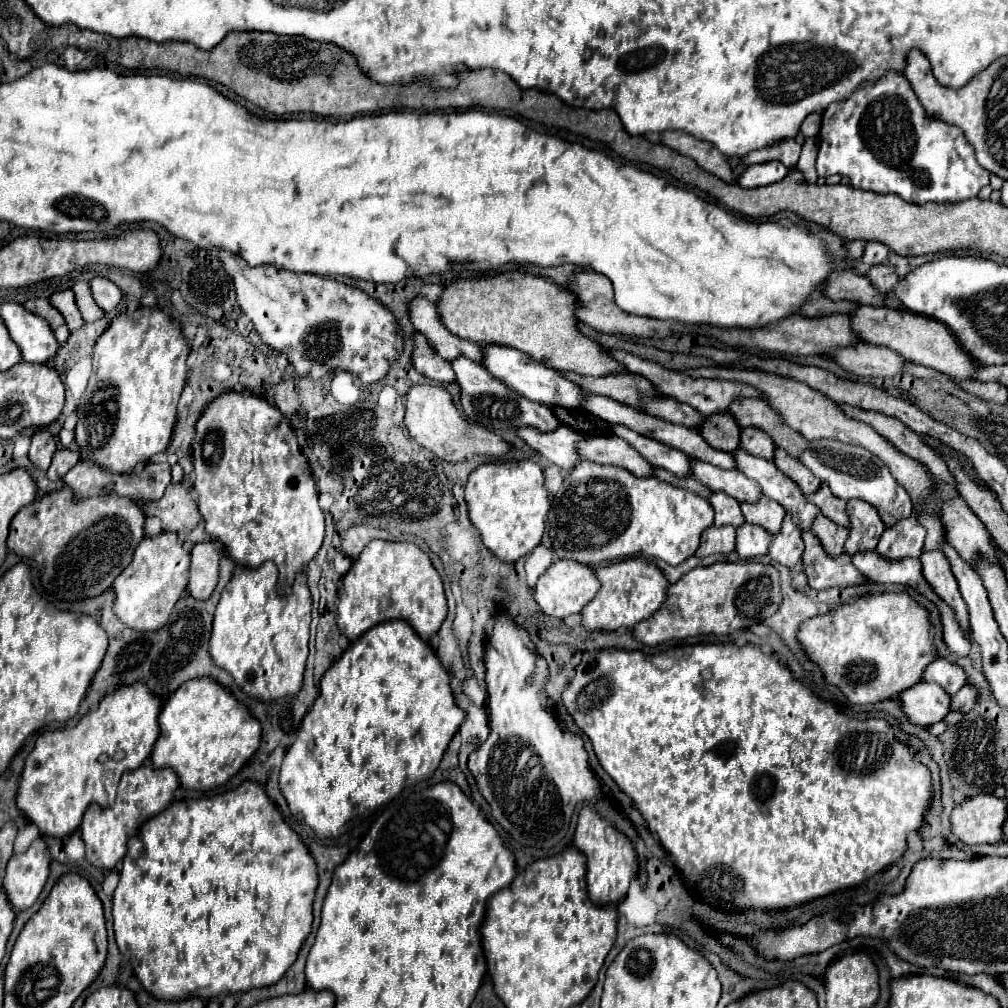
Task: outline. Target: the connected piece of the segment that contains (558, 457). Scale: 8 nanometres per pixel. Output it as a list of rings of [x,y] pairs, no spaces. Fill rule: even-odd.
[[[524,426],[516,430],[516,436],[524,440],[530,448],[534,448],[538,454],[542,454],[546,460],[550,460],[552,464],[564,470],[574,468],[574,464],[578,462],[574,444],[582,438],[582,434],[576,430],[570,430],[568,426],[560,426],[552,432],[540,432],[536,428]]]

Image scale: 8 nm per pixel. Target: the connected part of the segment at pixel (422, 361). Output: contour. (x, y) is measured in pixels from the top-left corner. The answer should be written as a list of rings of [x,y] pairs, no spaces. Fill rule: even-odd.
[[[414,334],[412,342],[414,342],[412,366],[420,374],[424,374],[426,378],[436,380],[436,382],[452,382],[454,380],[454,374],[450,372],[450,362],[442,360],[438,354],[434,354],[422,334]]]

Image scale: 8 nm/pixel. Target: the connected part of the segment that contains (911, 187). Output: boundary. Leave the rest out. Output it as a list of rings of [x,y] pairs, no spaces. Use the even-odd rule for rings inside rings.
[[[888,70],[874,82],[860,84],[846,100],[834,102],[822,112],[816,170],[820,178],[840,174],[850,178],[854,188],[878,194],[896,194],[910,204],[970,200],[976,198],[980,188],[984,188],[990,178],[990,172],[974,160],[974,152],[970,144],[966,144],[964,134],[952,124],[926,116],[918,98],[914,98],[910,84],[896,70]]]

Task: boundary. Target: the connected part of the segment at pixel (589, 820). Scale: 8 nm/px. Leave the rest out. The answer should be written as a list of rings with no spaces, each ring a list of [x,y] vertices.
[[[584,806],[578,814],[578,824],[576,824],[576,832],[574,832],[574,846],[588,860],[586,882],[588,882],[590,900],[594,900],[594,904],[598,904],[598,906],[618,904],[626,896],[630,880],[638,868],[632,842],[620,830],[616,830],[616,826],[612,826],[604,816],[600,816],[594,808]]]

